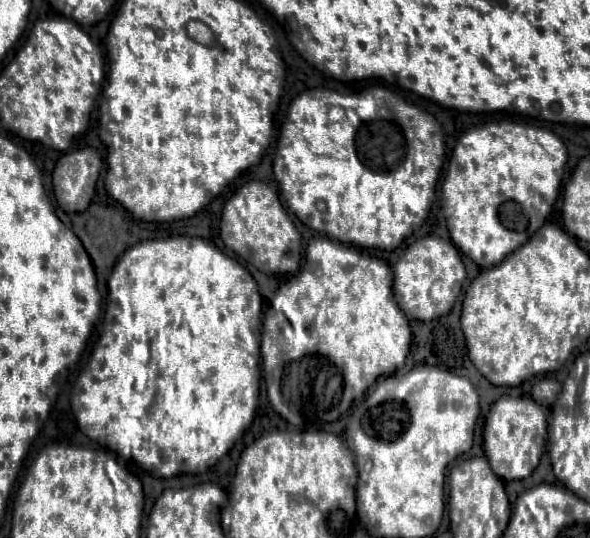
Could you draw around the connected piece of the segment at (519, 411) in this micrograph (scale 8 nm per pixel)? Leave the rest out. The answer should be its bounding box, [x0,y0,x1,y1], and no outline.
[485,396,547,482]

